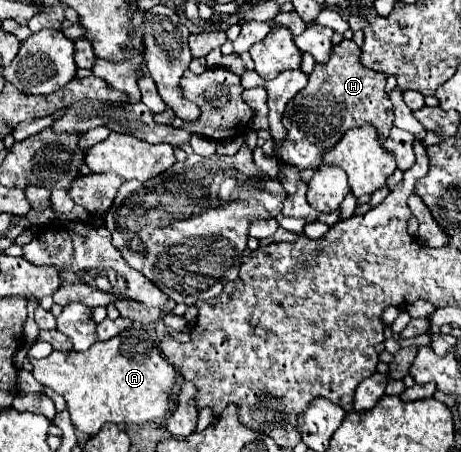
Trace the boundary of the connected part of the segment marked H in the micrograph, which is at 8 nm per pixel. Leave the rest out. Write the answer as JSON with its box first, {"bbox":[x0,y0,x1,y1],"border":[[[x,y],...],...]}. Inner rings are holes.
{"bbox":[278,40,394,170],"border":[[[342,40],[334,46],[328,64],[316,64],[308,84],[288,102],[284,124],[288,138],[278,152],[284,162],[298,170],[318,168],[322,164],[322,154],[350,128],[374,124],[380,138],[386,140],[394,126],[394,108],[386,98],[386,76],[362,66],[360,48],[352,40]]]}

